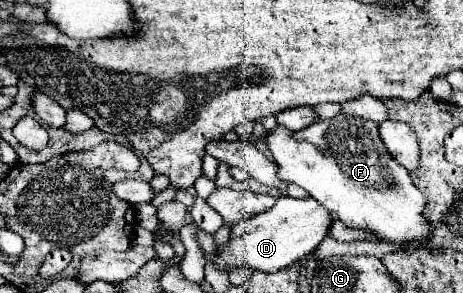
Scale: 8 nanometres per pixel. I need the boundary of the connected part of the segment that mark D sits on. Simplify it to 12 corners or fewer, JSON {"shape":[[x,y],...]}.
{"shape":[[280,196],[230,226],[218,270],[278,272],[314,252],[332,224],[314,198]]}

